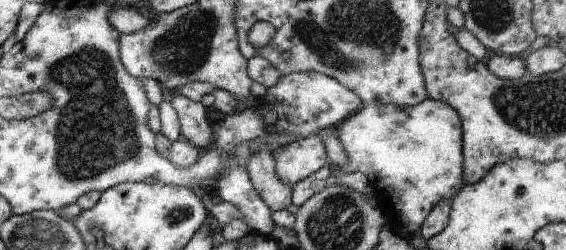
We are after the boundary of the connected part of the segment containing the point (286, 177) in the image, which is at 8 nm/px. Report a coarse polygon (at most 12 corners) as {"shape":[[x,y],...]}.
{"shape":[[314,135],[272,148],[274,171],[287,186],[331,165]]}

